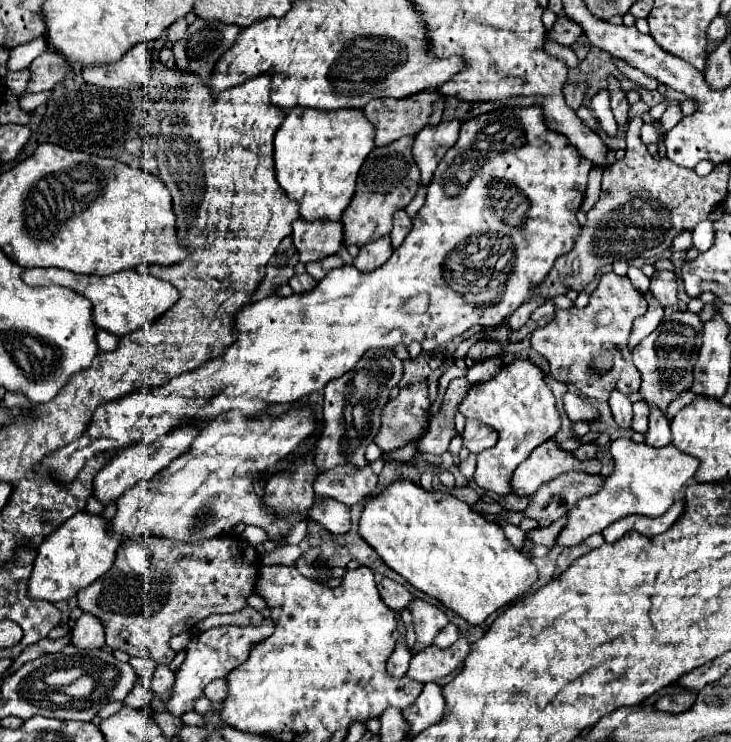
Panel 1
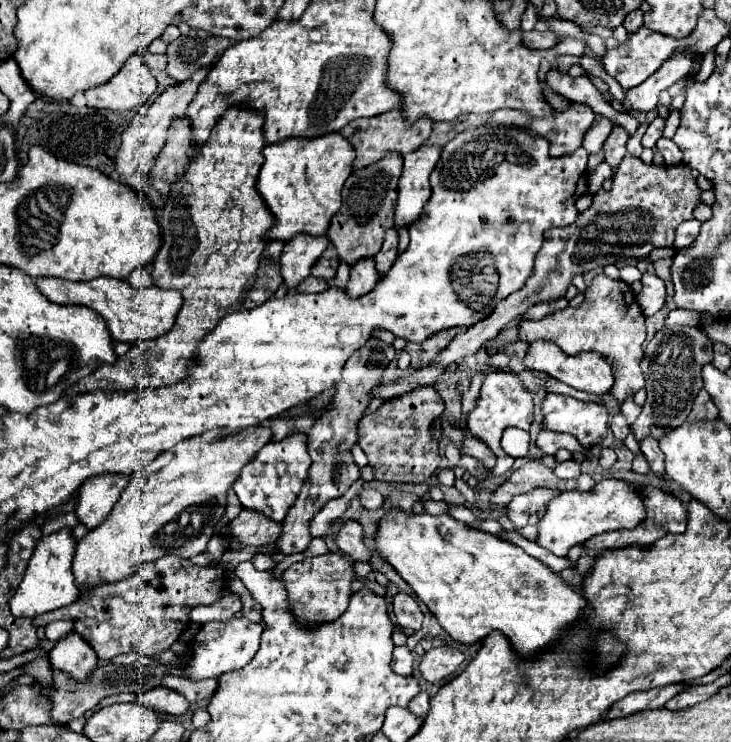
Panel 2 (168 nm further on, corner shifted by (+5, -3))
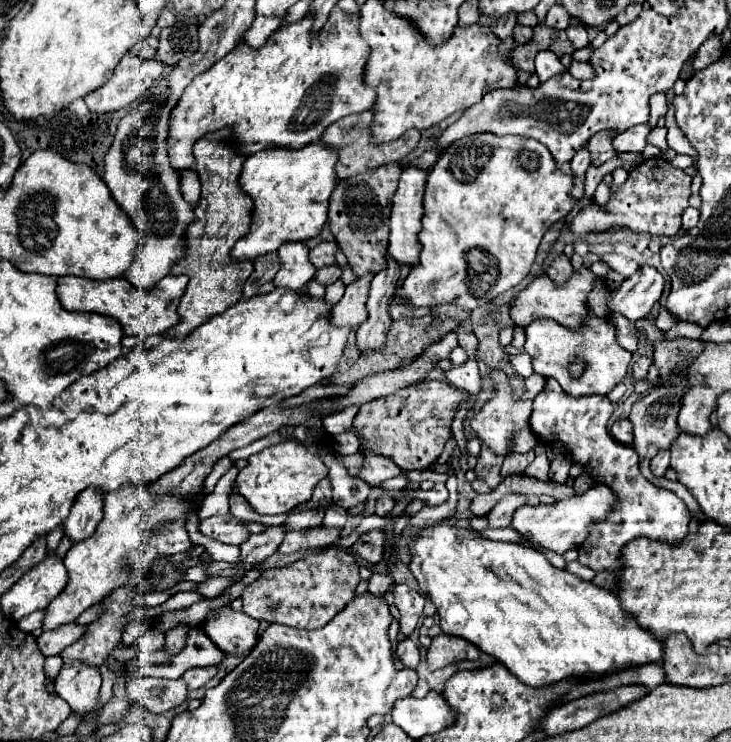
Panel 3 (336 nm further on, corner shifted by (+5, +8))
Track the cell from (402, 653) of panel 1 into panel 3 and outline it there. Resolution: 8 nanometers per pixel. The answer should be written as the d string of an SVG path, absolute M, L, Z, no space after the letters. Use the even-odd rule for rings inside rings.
M405 637L405 639L397 645L397 657L399 657L399 661L401 661L405 667L415 669L415 667L419 665L419 647L417 647L409 637Z

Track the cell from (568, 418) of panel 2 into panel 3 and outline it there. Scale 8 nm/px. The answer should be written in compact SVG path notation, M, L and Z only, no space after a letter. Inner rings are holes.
M547 379L543 391L533 399L533 413L529 421L537 437L541 437L545 443L561 441L569 457L587 465L585 473L589 473L595 481L609 483L621 501L621 505L617 505L613 511L613 517L609 517L605 525L595 525L593 533L589 533L589 541L585 541L579 549L577 561L593 571L617 571L621 547L637 537L661 539L669 543L681 541L687 535L687 525L691 519L687 505L673 491L659 489L641 475L637 451L611 439L607 433L607 421L611 415L613 407L607 397L571 397L561 389L561 385L557 385L557 381Z

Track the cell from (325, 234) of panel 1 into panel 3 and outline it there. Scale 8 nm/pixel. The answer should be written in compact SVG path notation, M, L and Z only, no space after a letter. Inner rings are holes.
M301 241L285 243L277 249L279 253L279 273L275 275L273 283L277 287L285 289L301 289L305 283L309 283L315 275L315 267L309 261L309 247Z

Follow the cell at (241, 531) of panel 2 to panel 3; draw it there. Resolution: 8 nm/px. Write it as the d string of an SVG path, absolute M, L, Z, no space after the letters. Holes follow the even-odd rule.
M233 515L229 517L209 517L203 519L199 525L199 531L211 539L217 539L227 545L241 545L251 535L249 525Z

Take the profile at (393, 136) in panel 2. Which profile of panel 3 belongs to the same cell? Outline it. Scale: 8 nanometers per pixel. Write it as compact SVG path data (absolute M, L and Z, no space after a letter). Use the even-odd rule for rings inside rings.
M373 109L363 111L363 113L355 113L355 115L347 115L339 121L335 121L333 125L329 125L321 137L321 143L327 143L329 147L335 147L339 151L339 163L337 163L337 175L339 179L357 175L357 173L365 173L369 169L375 169L377 165L385 165L391 161L401 161L409 151L413 151L417 147L417 141L421 137L421 133L417 129L409 129L407 133L403 133L399 139L389 141L385 145L377 145L373 141L371 135L371 123L373 123Z

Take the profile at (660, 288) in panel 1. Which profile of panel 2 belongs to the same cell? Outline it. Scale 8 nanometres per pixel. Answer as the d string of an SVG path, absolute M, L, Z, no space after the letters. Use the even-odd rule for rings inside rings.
M647 272L643 274L641 284L643 284L643 288L637 294L637 304L643 312L643 316L653 316L665 304L665 284L661 278L657 278L655 274L647 274Z

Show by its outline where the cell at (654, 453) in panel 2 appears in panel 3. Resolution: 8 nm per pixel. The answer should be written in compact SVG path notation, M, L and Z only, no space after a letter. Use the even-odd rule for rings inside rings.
M661 449L661 451L651 459L651 471L653 471L653 475L663 477L665 471L667 471L667 467L669 467L669 451L667 451L667 449Z

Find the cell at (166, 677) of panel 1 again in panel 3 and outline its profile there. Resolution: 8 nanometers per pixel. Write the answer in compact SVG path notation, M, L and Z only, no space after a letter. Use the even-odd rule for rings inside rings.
M133 677L127 683L129 697L141 703L151 713L165 713L179 707L187 699L187 685L183 679L153 679Z

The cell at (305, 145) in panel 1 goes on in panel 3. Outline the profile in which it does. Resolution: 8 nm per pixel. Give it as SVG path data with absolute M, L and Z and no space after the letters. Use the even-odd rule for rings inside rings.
M309 143L301 149L287 149L287 147L273 147L273 149L265 149L265 151L257 151L253 155L247 157L247 161L243 163L243 171L239 177L239 183L243 187L243 191L247 195L251 195L253 203L255 203L255 213L253 213L253 223L251 229L247 231L245 237L241 237L231 255L237 261L245 261L245 259L255 259L263 253L269 251L277 251L281 243L285 241L307 241L311 237L317 237L327 221L327 207L329 207L329 197L331 191L337 185L337 173L335 173L335 165L337 165L339 153L323 143Z

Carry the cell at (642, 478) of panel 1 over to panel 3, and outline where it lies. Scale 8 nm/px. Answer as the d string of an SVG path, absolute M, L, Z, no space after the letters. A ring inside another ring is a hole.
M593 483L585 493L565 497L551 505L543 505L543 503L535 505L535 507L523 505L513 515L511 527L517 529L529 541L563 555L565 551L579 547L589 537L591 527L597 523L603 523L609 517L609 513L615 511L615 505L617 505L617 495L613 493L613 489L605 483Z

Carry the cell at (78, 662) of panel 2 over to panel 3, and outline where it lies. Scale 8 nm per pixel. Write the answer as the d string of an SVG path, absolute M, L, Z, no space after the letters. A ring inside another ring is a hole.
M63 661L59 675L55 677L55 693L65 699L73 711L91 713L97 707L101 687L101 673L83 661Z

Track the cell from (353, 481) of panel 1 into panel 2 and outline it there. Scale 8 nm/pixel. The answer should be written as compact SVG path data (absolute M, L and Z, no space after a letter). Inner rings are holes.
M367 486L363 488L363 492L361 492L361 504L367 510L379 510L383 506L383 502L385 502L385 496L383 494L379 494L375 490L369 490Z

